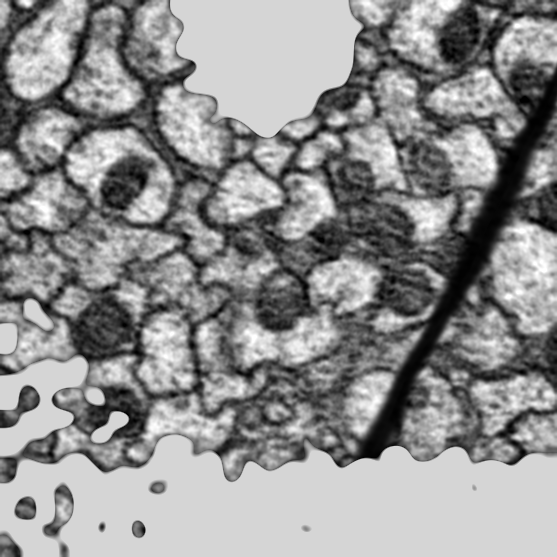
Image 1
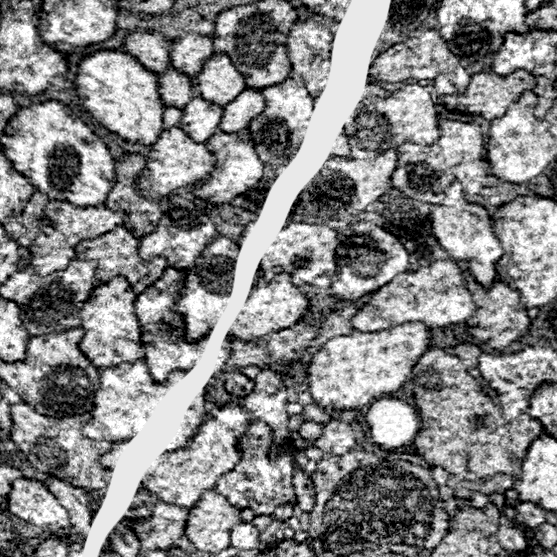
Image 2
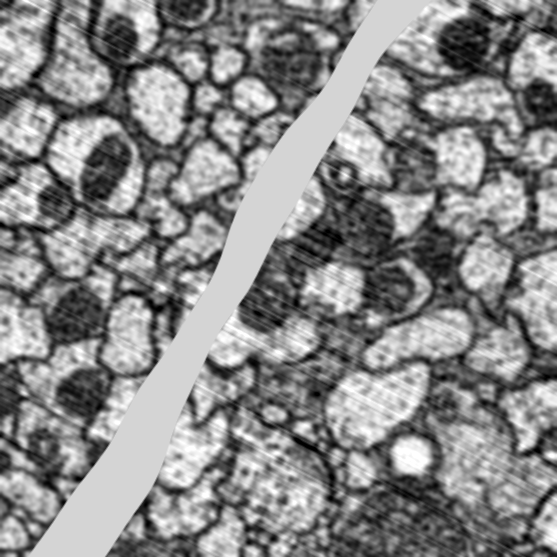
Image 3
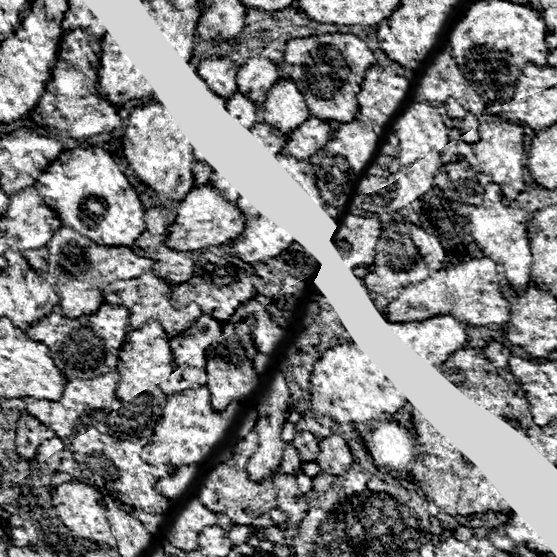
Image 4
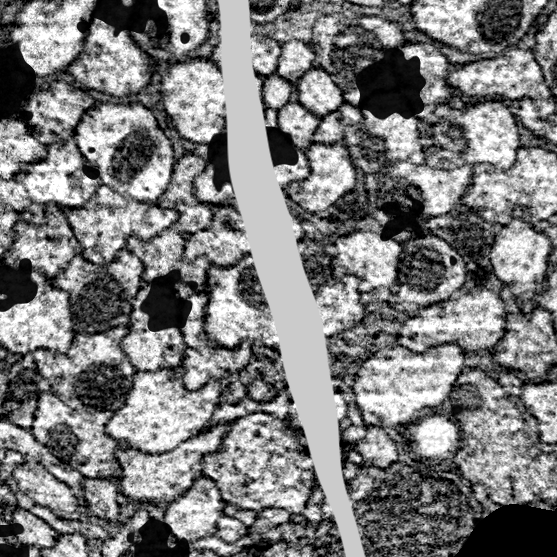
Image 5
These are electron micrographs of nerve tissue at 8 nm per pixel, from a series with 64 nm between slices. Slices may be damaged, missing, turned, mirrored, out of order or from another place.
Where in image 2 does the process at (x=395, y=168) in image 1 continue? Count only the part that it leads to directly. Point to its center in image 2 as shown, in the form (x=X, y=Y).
(x=289, y=120)

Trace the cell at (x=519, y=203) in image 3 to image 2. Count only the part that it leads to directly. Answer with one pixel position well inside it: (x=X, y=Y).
(x=423, y=171)

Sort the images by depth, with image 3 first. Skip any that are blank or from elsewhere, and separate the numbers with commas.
3, 5, 1, 2, 4

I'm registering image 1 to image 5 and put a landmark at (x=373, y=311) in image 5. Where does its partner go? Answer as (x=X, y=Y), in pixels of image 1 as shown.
(x=345, y=336)

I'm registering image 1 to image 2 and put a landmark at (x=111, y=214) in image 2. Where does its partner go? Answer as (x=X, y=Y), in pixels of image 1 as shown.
(x=171, y=237)

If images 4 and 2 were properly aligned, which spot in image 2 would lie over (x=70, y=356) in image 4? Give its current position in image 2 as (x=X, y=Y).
(x=37, y=311)

